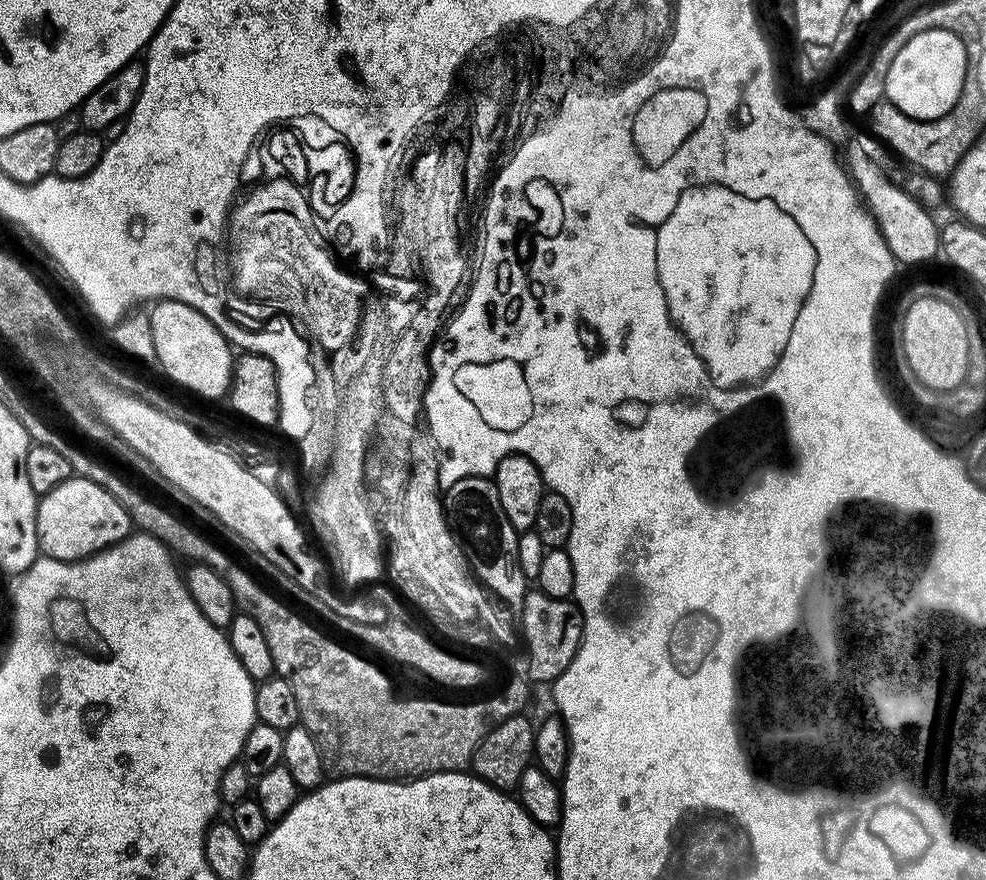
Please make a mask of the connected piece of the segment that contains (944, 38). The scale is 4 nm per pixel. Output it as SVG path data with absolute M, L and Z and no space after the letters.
M945 28L926 30L910 38L898 50L886 74L884 95L898 110L917 118L944 116L958 102L962 82L966 74L966 50L964 44Z

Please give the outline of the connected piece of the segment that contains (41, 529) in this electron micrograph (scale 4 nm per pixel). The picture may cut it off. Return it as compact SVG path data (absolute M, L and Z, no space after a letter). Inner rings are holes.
M78 475L54 486L36 505L36 525L41 553L49 560L79 562L119 544L133 531L128 511L109 492Z

